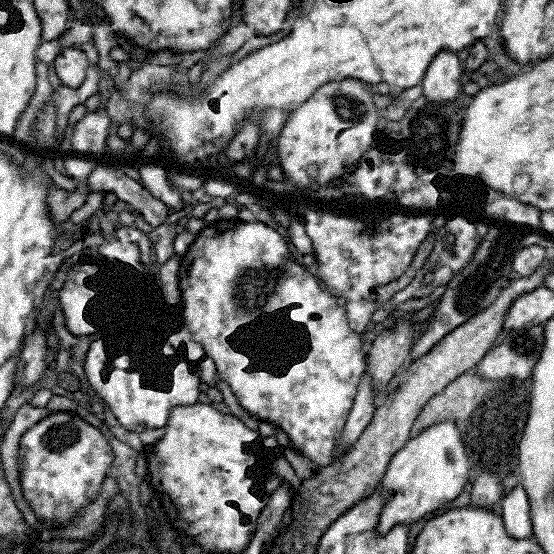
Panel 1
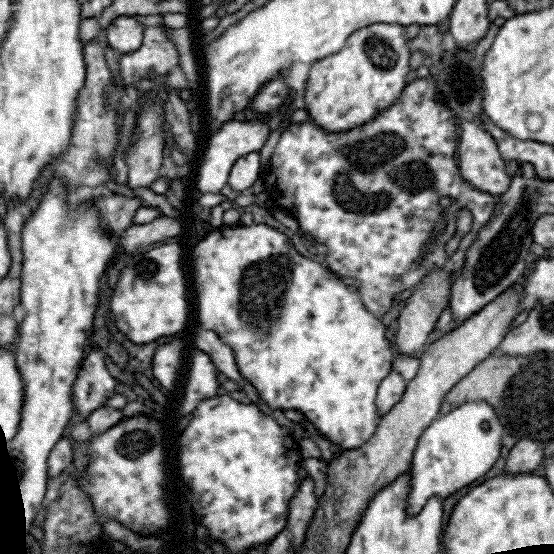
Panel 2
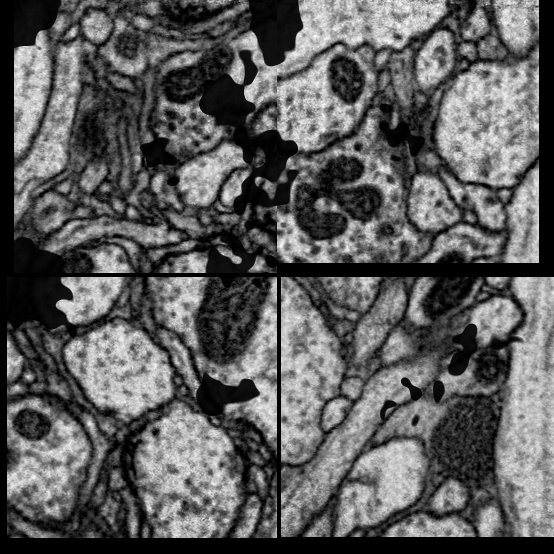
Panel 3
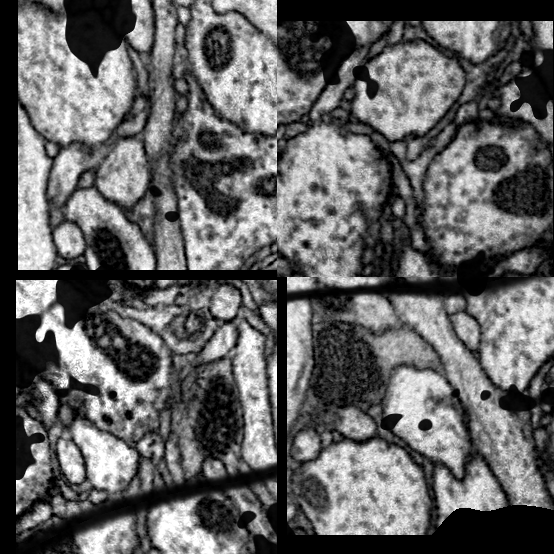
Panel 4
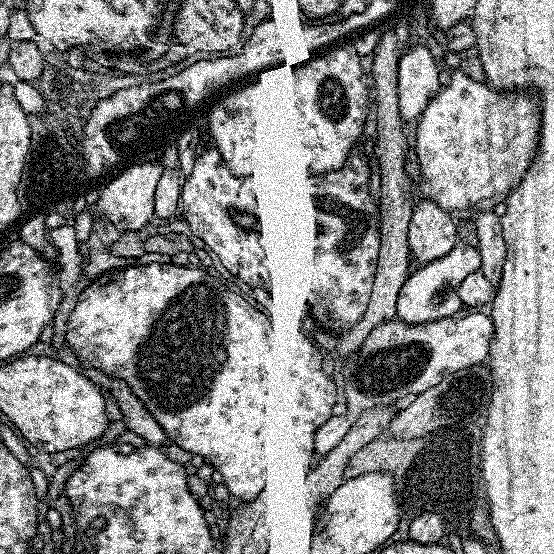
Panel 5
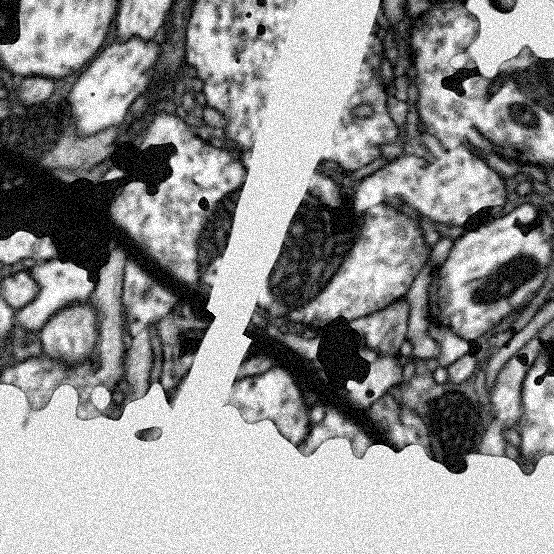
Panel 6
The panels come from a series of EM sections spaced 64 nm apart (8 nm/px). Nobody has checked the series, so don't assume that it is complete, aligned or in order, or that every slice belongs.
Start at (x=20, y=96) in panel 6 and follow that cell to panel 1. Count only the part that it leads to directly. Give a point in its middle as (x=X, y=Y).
(x=487, y=490)

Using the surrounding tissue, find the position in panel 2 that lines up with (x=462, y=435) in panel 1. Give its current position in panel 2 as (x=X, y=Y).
(x=498, y=402)

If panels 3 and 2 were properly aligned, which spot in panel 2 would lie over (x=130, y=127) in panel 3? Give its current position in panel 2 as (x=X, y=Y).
(x=176, y=127)

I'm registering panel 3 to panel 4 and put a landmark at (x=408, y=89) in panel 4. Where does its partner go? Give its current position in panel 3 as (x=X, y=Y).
(x=118, y=369)

